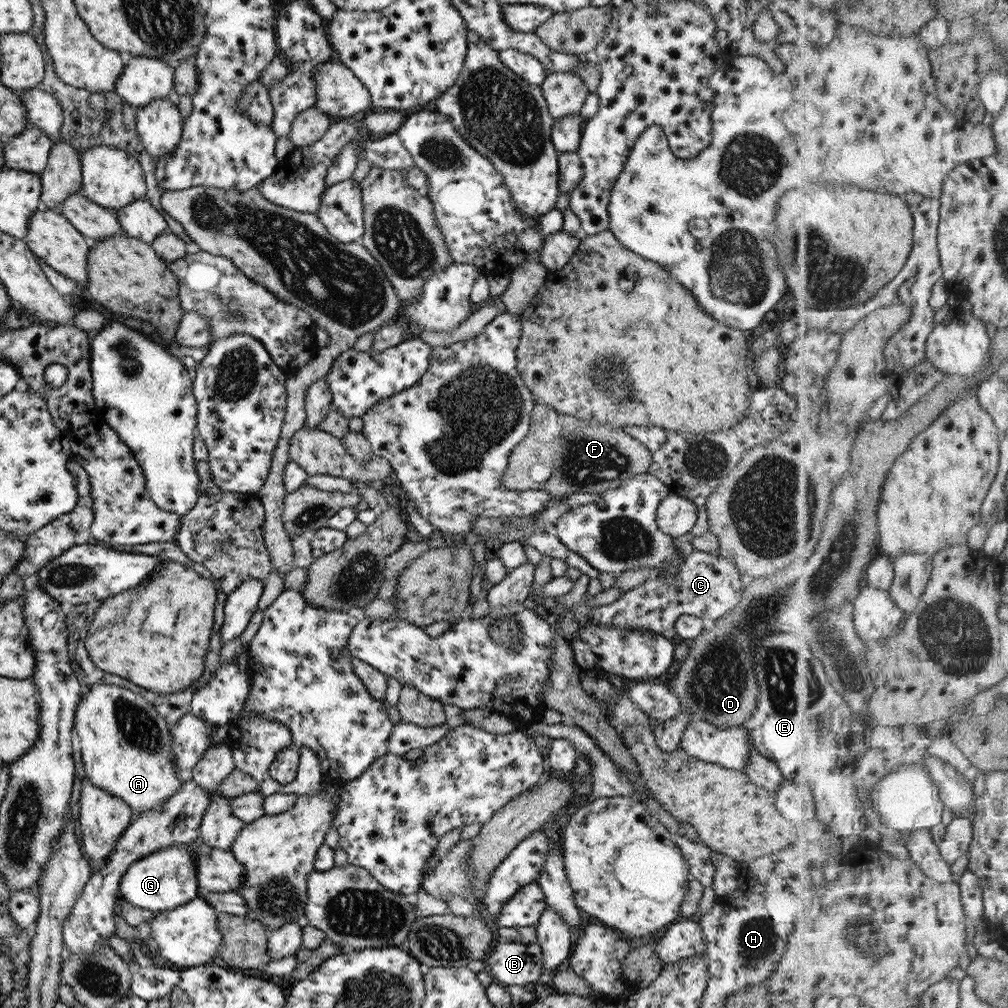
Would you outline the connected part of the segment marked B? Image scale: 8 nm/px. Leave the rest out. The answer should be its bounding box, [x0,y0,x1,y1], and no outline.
[487,941,545,986]

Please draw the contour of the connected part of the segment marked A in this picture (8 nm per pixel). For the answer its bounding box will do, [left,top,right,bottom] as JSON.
[74,683,183,813]

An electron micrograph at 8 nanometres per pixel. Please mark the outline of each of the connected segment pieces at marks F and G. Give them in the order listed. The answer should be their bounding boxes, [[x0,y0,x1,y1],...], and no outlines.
[[499,402,652,500],[119,844,196,912]]

